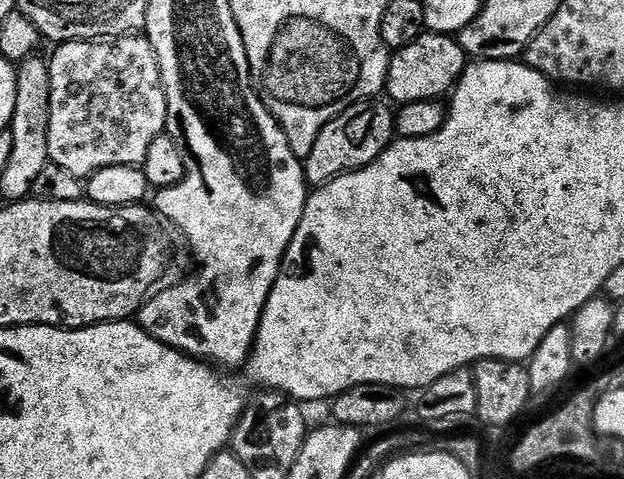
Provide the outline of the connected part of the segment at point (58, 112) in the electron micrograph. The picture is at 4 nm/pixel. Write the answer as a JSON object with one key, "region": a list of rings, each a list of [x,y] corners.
{"region":[[[129,35],[99,41],[65,41],[50,53],[49,162],[72,177],[87,179],[106,167],[143,166],[150,143],[165,132],[168,100],[154,47],[147,36]]]}

